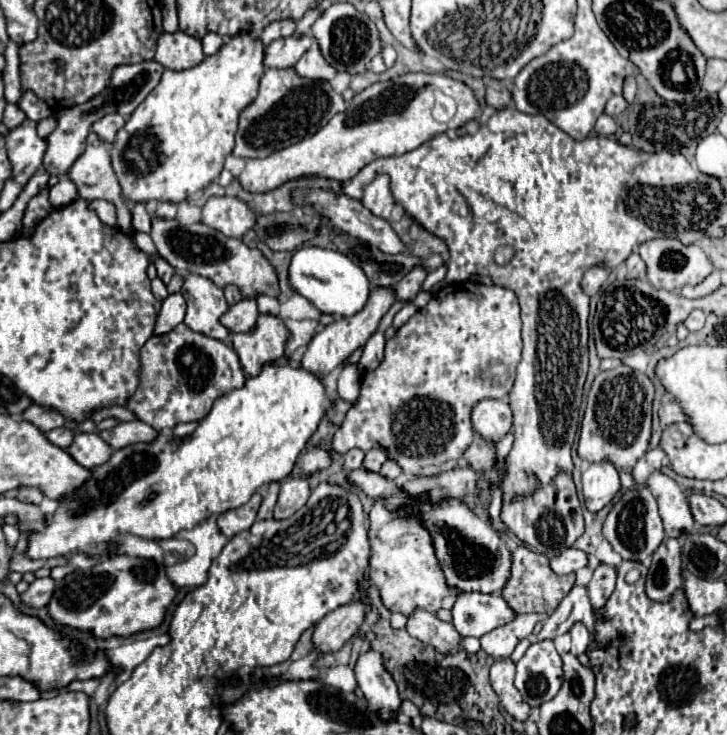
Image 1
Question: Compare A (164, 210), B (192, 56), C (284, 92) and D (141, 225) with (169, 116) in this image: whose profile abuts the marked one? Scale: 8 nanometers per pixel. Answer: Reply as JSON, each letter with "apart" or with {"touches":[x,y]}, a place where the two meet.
{"A":{"touches":[168,200]},"B":{"touches":[186,68]},"C":{"touches":[246,108]},"D":{"touches":[136,201]}}

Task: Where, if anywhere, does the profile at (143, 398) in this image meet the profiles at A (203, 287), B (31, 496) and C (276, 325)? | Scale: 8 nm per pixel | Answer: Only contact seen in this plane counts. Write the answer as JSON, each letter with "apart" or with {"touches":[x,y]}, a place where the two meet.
{"A":{"touches":[201,333]},"B":"apart","C":{"touches":[240,362]}}

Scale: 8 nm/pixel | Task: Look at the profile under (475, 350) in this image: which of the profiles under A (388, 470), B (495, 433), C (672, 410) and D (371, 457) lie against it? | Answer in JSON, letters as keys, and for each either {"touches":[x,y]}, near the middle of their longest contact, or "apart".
{"A":{"touches":[397,462]},"B":{"touches":[475,403]},"C":"apart","D":{"touches":[379,447]}}

